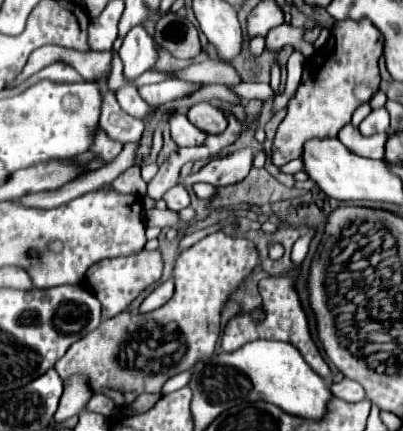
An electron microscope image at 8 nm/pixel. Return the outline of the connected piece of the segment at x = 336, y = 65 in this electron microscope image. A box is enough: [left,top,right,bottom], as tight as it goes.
[273,19,383,167]

